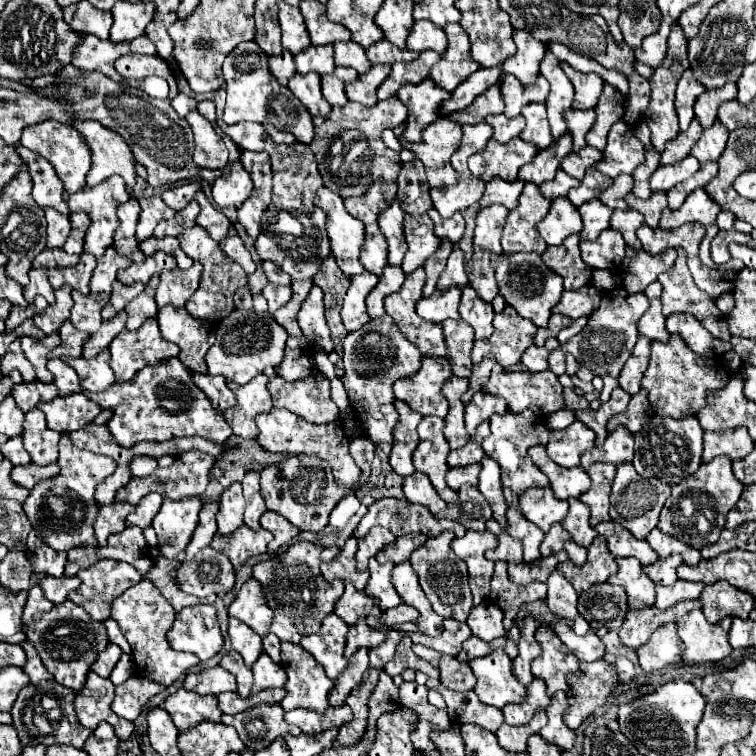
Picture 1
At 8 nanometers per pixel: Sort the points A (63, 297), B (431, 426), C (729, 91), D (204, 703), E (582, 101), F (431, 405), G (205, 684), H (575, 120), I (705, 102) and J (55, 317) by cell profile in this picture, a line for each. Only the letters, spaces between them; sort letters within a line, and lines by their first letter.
A J
B
C I
D
E
F
G
H

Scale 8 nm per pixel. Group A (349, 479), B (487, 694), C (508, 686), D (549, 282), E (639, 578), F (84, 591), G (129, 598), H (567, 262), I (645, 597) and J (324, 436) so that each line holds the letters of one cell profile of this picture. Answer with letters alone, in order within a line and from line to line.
A J
B C
D
E I
F
G
H

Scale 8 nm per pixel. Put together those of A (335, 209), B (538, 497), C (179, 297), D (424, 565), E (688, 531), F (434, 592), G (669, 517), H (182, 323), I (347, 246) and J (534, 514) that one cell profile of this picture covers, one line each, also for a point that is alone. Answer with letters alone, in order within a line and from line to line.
A I
B J
C
D F
E G
H

